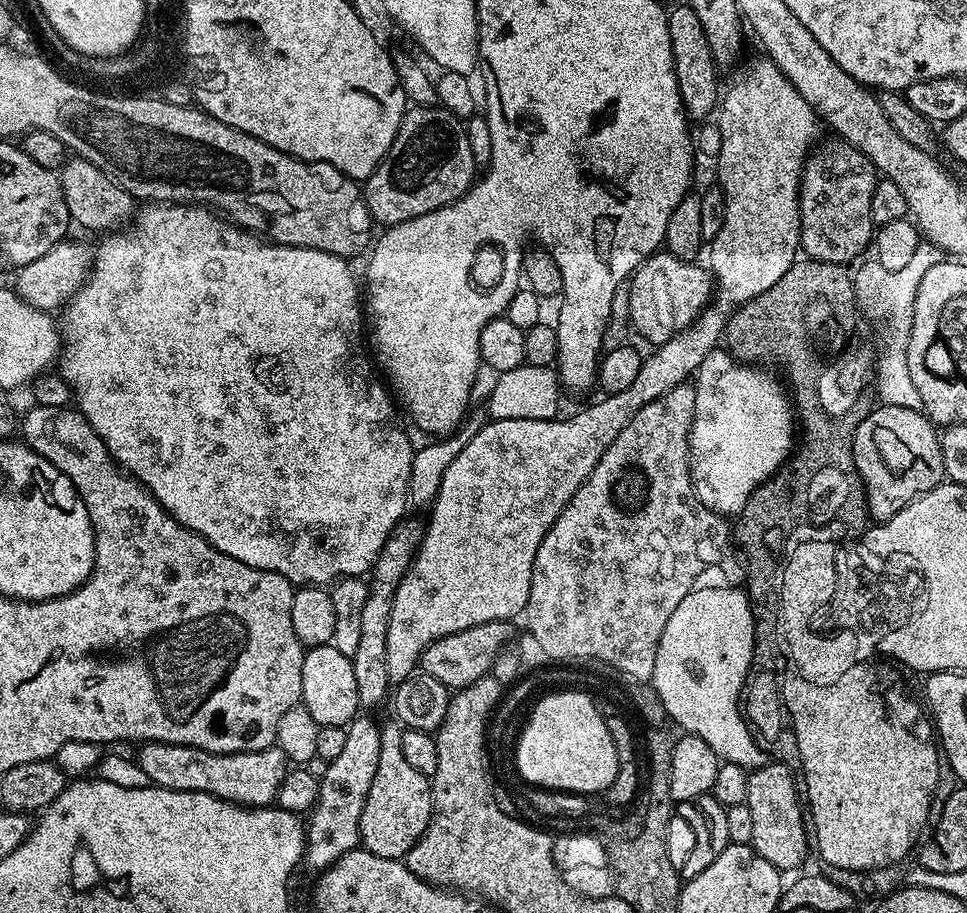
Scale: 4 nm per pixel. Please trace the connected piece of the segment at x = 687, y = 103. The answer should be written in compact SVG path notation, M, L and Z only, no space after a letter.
M680 2L676 9L668 12L670 30L670 50L674 54L674 74L678 78L678 90L684 103L684 110L693 121L704 120L711 112L715 113L722 96L720 76L716 73L718 60L712 53L706 31L701 21L687 2Z

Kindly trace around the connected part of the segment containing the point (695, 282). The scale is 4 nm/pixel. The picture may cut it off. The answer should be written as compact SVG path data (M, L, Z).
M661 250L643 260L632 273L626 288L628 316L632 319L633 326L652 346L665 344L681 330L689 328L713 299L712 273L703 263L696 263L692 260L679 260L671 252Z

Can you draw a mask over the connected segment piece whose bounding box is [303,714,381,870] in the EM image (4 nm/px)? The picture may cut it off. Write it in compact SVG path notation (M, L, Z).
M357 714L346 726L346 742L338 758L328 761L328 769L320 778L318 798L306 820L306 843L303 863L315 870L331 866L347 852L353 852L360 844L360 819L362 806L370 782L374 782L374 770L378 770L381 725L375 724L365 714Z

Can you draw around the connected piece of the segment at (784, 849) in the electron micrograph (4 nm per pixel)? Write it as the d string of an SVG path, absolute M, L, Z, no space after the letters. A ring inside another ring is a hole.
M769 764L753 767L748 773L748 799L750 814L754 825L753 850L762 854L762 858L770 861L781 873L792 874L796 867L808 856L810 848L810 832L804 829L806 812L802 806L802 796L788 779L784 767L771 768ZM792 872L792 873L788 873Z

